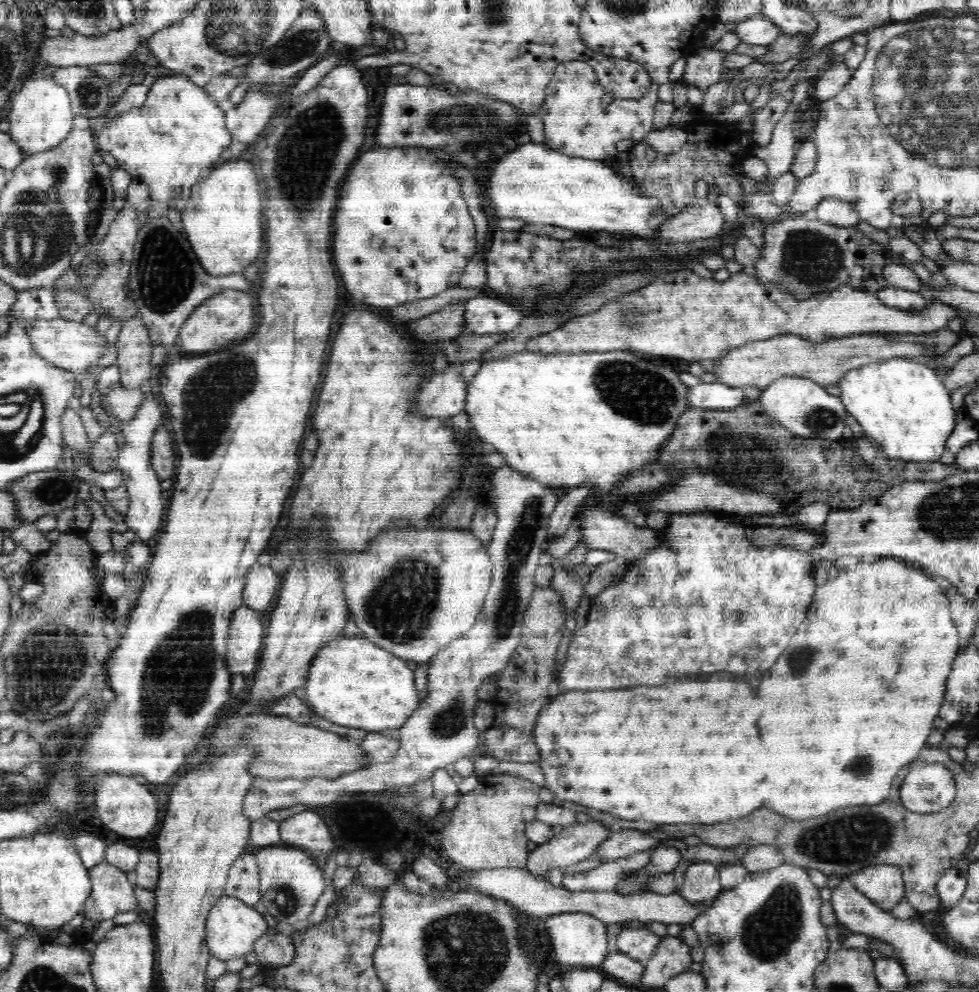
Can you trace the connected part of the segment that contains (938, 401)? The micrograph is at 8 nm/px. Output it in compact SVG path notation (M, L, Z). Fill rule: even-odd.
M891 358L875 362L846 373L836 385L846 412L856 419L863 432L884 448L886 456L902 460L939 460L944 454L946 440L957 425L957 413L952 409L949 390L944 387L943 378L922 361L909 358Z

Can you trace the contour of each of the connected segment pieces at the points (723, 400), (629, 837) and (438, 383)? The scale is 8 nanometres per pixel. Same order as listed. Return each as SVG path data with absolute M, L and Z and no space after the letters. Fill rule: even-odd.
M702 382L687 390L687 409L732 410L746 402L744 389L728 387L720 382Z
M622 829L617 833L610 833L609 837L595 848L594 856L608 863L642 852L652 853L658 844L660 840L649 833L643 833L642 830Z
M449 363L449 367L442 371L435 371L431 376L429 382L424 384L421 388L422 392L416 398L416 406L412 409L416 413L420 413L422 417L436 417L439 419L446 419L449 416L458 414L464 411L464 403L467 395L467 387L464 384L464 378L460 374L462 363Z

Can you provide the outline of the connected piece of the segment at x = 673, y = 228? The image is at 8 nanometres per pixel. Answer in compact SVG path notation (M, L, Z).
M694 197L694 200L680 213L671 216L668 224L664 224L660 228L660 233L656 238L650 238L650 241L662 241L664 243L676 242L692 242L700 238L711 238L714 234L722 233L722 226L726 225L724 217L720 213L717 205L707 198Z

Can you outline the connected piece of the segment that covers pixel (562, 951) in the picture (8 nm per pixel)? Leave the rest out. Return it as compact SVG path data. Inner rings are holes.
M566 912L546 918L546 934L552 941L552 958L560 966L592 968L606 960L608 956L607 924L583 912Z

